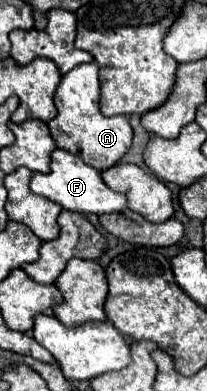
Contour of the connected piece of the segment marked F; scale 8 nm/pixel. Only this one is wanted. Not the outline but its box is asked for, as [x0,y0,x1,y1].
[30,149,126,215]

